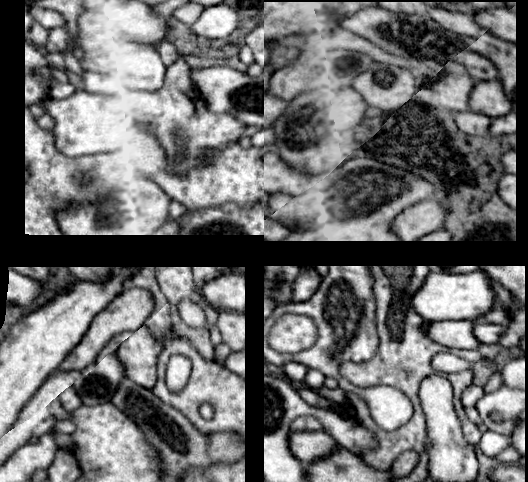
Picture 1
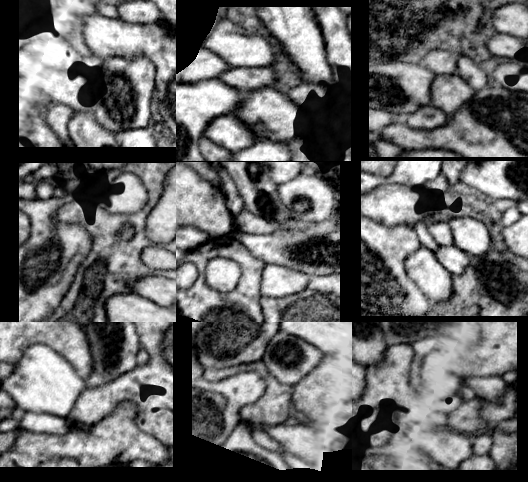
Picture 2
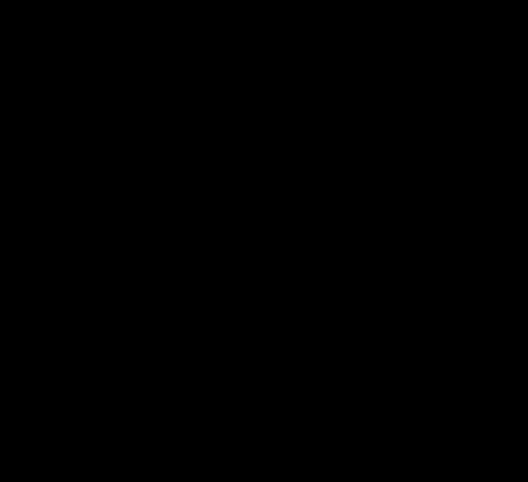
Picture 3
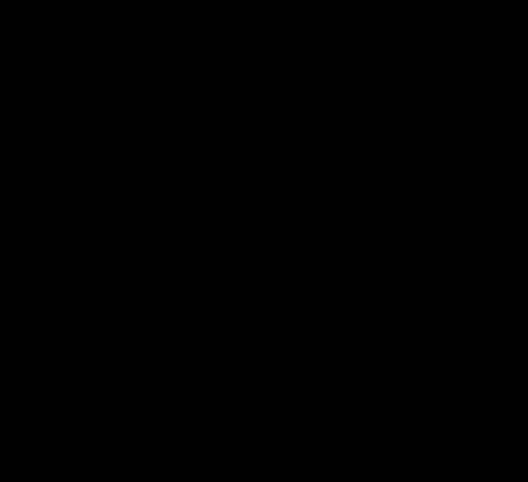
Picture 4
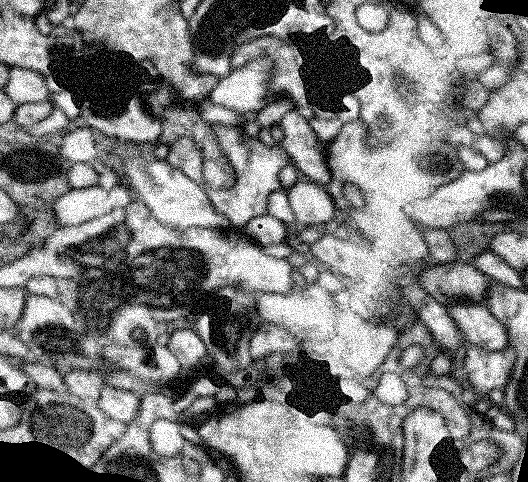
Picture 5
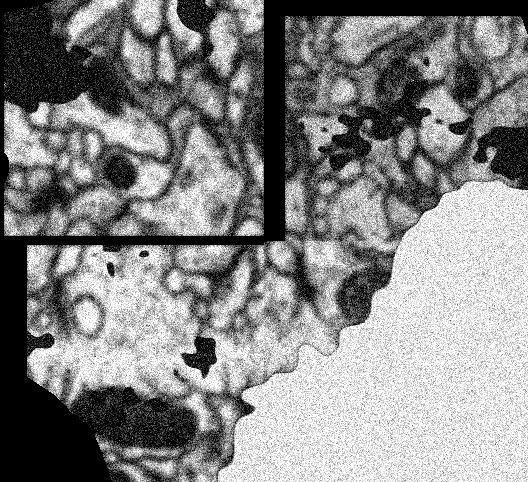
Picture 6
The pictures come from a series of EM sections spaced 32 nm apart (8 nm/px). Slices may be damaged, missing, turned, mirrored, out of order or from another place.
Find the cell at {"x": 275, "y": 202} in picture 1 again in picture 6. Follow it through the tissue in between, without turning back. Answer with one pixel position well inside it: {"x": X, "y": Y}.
{"x": 280, "y": 256}

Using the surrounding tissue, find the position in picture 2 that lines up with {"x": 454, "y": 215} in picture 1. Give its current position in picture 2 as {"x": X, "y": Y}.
{"x": 454, "y": 290}

